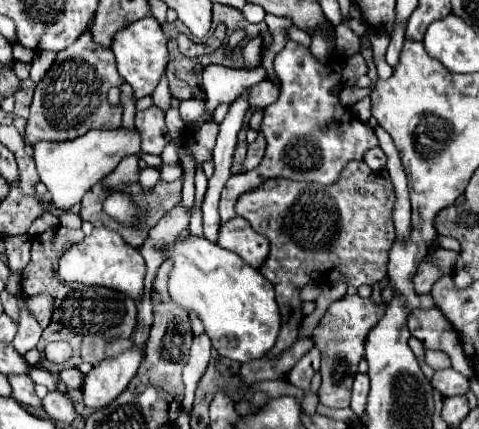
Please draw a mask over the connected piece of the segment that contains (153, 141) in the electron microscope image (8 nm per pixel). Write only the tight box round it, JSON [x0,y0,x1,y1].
[136,107,170,155]

